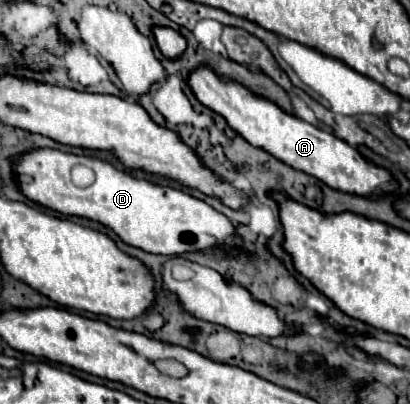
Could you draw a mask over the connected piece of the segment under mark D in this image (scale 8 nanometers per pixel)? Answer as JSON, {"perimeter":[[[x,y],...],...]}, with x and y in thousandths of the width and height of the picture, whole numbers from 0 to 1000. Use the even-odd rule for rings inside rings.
{"perimeter":[[[83,369],[49,384],[39,428],[44,463],[68,493],[156,532],[190,532],[244,547],[249,557],[268,562],[302,601],[341,611],[361,626],[429,636],[459,621],[493,626],[527,611],[556,641],[605,631],[595,601],[576,582],[576,557],[507,502],[420,463],[385,463],[376,453],[327,443],[249,394],[190,389],[137,369]],[[180,408],[210,408],[229,423],[234,443],[220,463],[185,463],[176,453],[171,423]]]}

